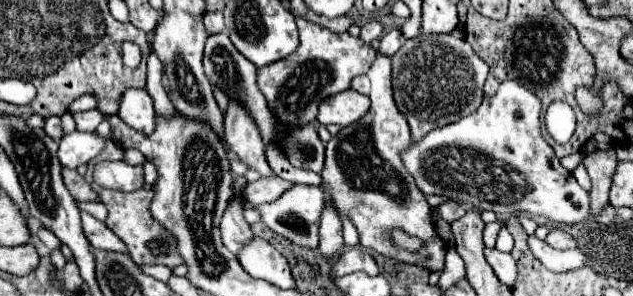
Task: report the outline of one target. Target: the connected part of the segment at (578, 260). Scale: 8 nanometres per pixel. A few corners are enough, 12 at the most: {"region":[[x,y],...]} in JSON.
{"region":[[529,235],[533,255],[551,271],[571,271],[585,265],[585,255],[551,249]]}

